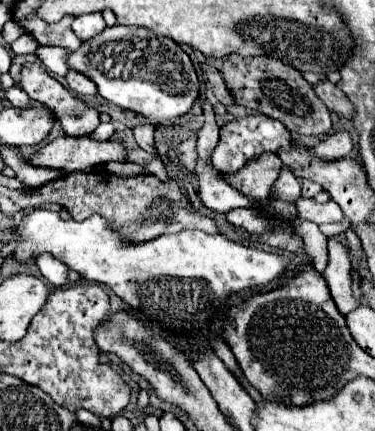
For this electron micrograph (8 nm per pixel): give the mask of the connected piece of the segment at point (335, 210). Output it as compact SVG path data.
M301 197L297 205L297 211L299 211L299 217L303 219L309 219L313 223L335 223L335 221L343 221L343 211L341 207L335 203L335 201L329 201L325 205L319 205L315 203L313 199L305 199Z

